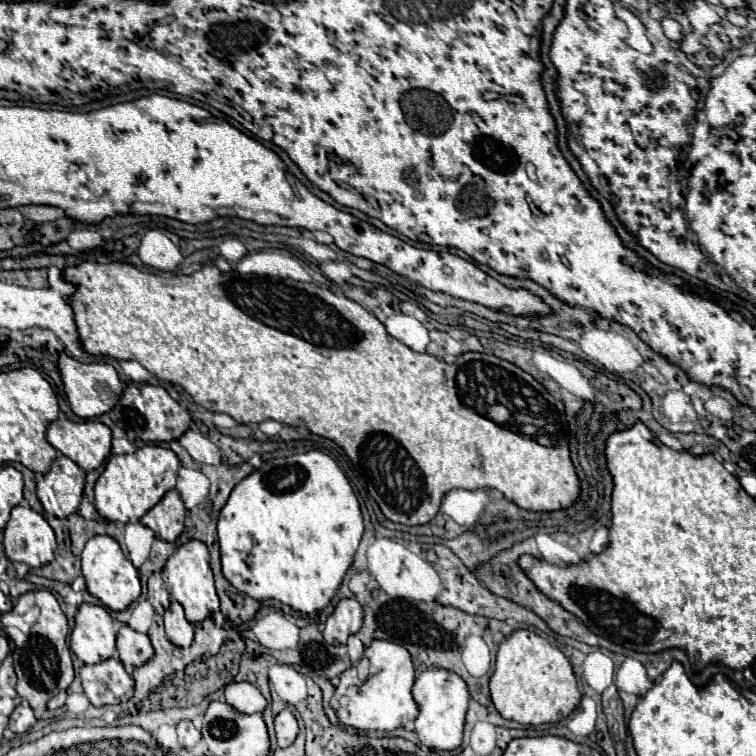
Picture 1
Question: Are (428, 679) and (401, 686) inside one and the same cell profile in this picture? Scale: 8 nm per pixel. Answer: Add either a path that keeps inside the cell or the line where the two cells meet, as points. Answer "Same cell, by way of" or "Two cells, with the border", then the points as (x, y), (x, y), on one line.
Two cells, with the border (412, 723), (415, 721), (415, 718), (419, 713), (417, 703), (415, 702), (415, 699), (412, 695), (412, 687), (415, 683), (416, 673), (418, 670)

